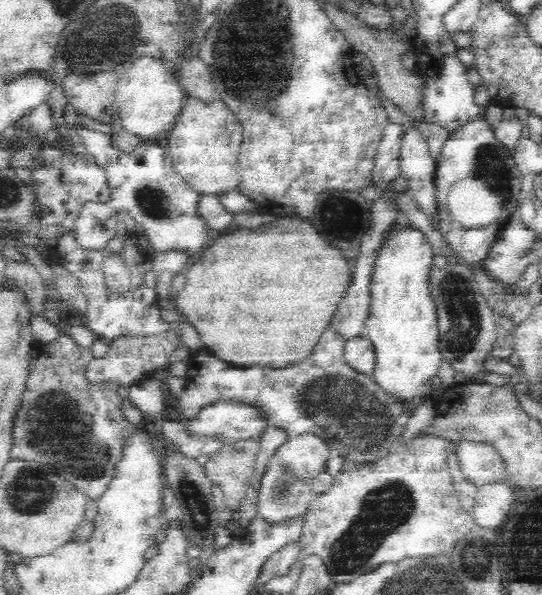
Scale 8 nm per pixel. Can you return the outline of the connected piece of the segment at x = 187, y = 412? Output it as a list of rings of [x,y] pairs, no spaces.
[[[329,325],[309,357],[280,368],[259,365],[239,368],[221,361],[203,347],[191,351],[185,390],[178,394],[185,422],[216,402],[247,401],[263,412],[269,424],[286,433],[296,436],[315,433],[350,465],[372,463],[387,456],[395,449],[394,442],[413,410],[383,393],[371,376],[361,375],[349,367],[343,357],[345,344],[336,328]]]

